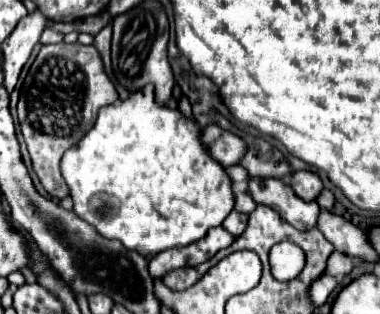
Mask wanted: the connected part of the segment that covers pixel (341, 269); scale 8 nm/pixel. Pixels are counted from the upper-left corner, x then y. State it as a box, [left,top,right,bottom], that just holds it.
[326,252,352,276]

